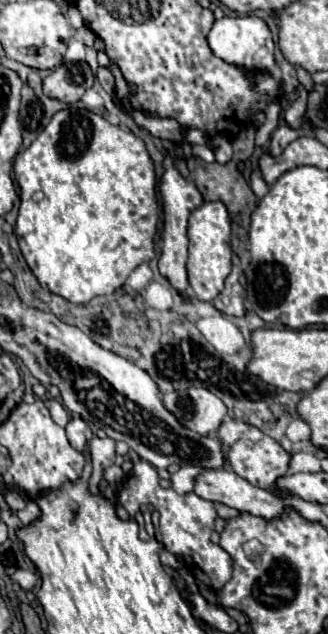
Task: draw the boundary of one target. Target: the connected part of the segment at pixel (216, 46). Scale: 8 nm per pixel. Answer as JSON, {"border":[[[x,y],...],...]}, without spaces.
{"border":[[[238,16],[238,18],[222,18],[216,20],[208,34],[210,50],[228,64],[244,68],[248,72],[272,72],[276,68],[274,62],[274,40],[264,20],[256,16]]]}

